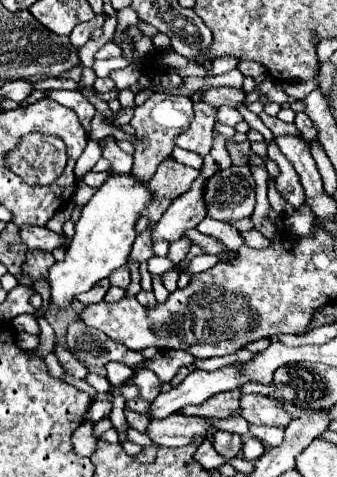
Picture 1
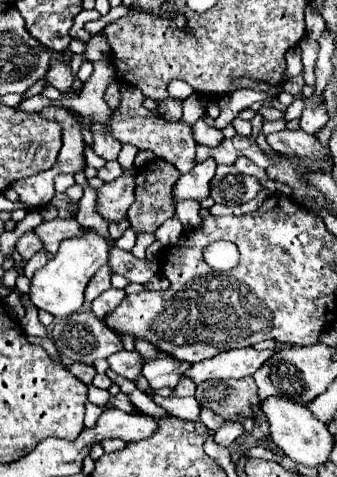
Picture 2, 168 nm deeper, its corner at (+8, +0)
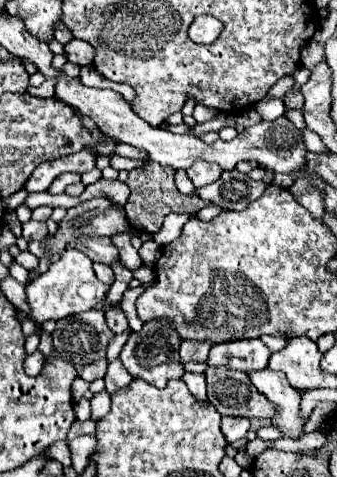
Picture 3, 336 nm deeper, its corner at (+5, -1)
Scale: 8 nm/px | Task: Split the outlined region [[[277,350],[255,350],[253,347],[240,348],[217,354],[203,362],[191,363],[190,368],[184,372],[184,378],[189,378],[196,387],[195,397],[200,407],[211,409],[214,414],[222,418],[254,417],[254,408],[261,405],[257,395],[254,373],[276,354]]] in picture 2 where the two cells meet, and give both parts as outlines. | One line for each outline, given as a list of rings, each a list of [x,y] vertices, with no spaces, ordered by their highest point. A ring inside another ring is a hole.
[[[253,347],[240,348],[217,354],[203,362],[191,363],[184,372],[184,378],[189,378],[195,386],[202,382],[244,378],[253,376],[259,368],[276,354],[277,350],[255,350]]]
[[[253,376],[217,381],[206,381],[196,387],[200,407],[211,409],[222,418],[254,417],[254,408],[261,405]]]

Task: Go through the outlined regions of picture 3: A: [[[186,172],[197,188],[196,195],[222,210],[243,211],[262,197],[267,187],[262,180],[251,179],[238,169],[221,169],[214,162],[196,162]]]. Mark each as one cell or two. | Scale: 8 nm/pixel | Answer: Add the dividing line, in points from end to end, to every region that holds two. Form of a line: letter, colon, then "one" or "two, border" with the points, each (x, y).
A: two, border (224, 170), (213, 182), (197, 188)

